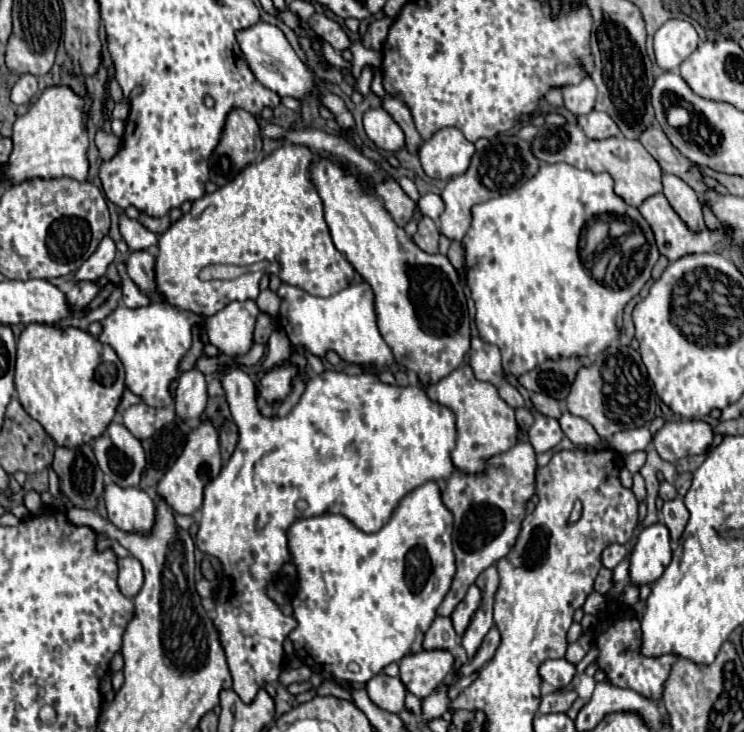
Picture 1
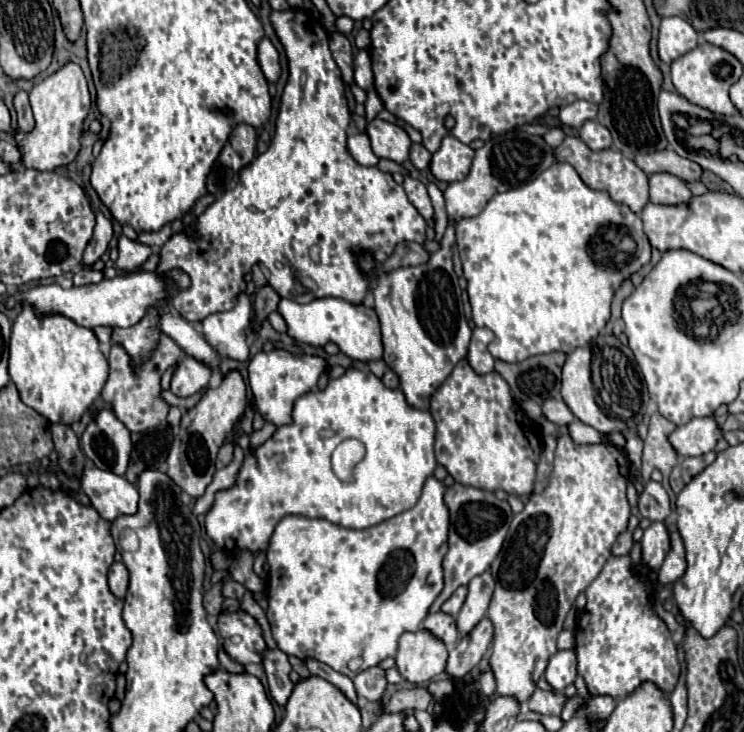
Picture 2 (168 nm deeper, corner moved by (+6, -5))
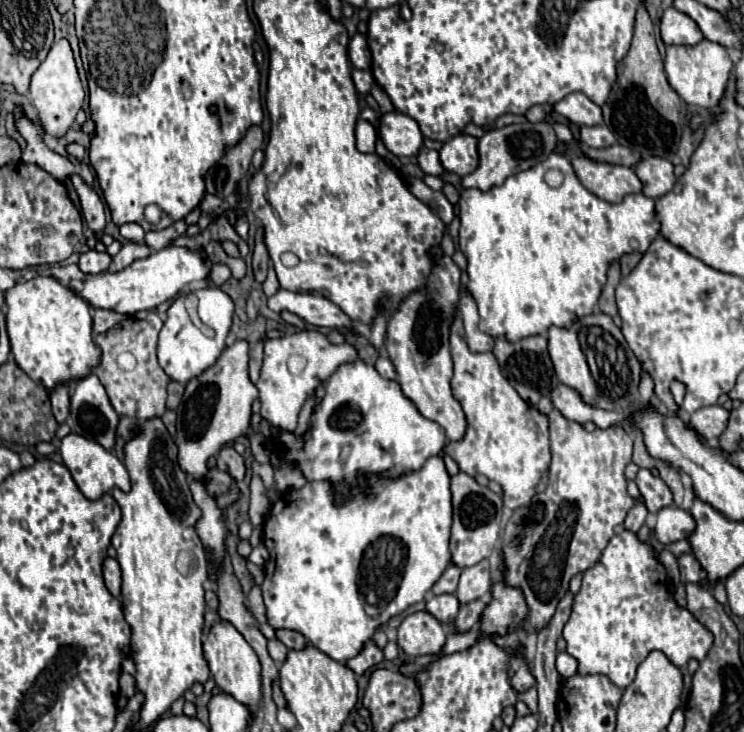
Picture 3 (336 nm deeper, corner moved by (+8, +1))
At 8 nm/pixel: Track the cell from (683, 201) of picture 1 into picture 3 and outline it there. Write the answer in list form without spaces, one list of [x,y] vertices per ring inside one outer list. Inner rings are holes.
[[[641,158],[635,166],[637,178],[643,182],[643,194],[649,198],[659,198],[667,194],[675,186],[673,164],[663,158]]]

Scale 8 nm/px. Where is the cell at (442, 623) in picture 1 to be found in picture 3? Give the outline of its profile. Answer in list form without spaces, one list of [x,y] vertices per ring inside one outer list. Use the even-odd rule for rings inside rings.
[[[439,594],[427,600],[427,612],[431,612],[439,622],[449,624],[455,620],[459,610],[459,602],[455,594]]]

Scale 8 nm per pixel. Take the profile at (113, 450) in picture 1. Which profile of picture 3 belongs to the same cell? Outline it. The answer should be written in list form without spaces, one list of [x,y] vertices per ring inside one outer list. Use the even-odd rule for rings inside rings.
[[[93,372],[79,378],[71,394],[71,414],[67,418],[71,430],[75,434],[83,434],[85,438],[97,440],[109,450],[115,444],[117,422],[119,416],[113,410],[99,378]]]

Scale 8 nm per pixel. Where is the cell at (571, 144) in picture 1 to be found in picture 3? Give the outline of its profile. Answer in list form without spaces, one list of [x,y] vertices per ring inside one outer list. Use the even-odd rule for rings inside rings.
[[[585,156],[573,158],[571,164],[573,164],[573,170],[575,170],[579,182],[589,192],[593,192],[595,196],[599,196],[607,202],[621,202],[627,194],[641,192],[641,188],[643,188],[641,180],[633,172],[633,168],[593,162]]]

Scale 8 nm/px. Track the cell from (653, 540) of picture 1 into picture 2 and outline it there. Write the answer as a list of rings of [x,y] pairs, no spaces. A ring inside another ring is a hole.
[[[653,522],[643,530],[641,538],[641,560],[647,568],[659,570],[669,552],[669,534],[663,522]]]

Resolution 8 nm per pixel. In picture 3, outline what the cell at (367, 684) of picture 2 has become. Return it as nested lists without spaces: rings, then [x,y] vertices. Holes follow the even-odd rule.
[[[369,640],[369,642],[365,642],[365,646],[361,648],[361,654],[357,654],[357,656],[353,656],[353,658],[347,660],[347,666],[349,666],[355,674],[363,674],[365,670],[377,666],[381,660],[383,660],[383,650],[381,650],[373,640]]]

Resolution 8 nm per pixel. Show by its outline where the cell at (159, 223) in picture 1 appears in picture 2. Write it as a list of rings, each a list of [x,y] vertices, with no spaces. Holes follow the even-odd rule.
[[[165,224],[161,230],[157,232],[139,232],[139,242],[151,246],[151,248],[161,248],[169,238],[171,238],[173,230],[169,224]]]

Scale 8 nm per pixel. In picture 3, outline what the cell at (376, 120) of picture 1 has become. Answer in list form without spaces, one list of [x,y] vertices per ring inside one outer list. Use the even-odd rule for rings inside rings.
[[[401,112],[383,114],[379,134],[387,150],[399,158],[415,156],[423,146],[423,134],[419,130],[419,124]]]

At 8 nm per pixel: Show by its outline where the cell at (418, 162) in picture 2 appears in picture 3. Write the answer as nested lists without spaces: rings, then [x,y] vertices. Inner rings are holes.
[[[423,148],[419,150],[419,166],[425,174],[433,174],[433,176],[439,176],[445,172],[445,168],[441,166],[439,162],[439,152],[437,150],[429,150],[429,148]]]

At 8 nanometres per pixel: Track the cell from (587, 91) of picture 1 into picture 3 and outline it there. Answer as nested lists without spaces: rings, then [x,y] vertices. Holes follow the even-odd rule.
[[[581,92],[569,94],[561,102],[557,102],[555,112],[559,112],[561,116],[579,126],[597,126],[603,122],[601,108]]]

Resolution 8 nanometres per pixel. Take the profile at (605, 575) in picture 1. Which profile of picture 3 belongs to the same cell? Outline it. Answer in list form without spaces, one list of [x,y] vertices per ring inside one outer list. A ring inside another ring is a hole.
[[[623,530],[609,540],[595,566],[583,572],[581,590],[575,594],[573,610],[563,628],[567,652],[577,658],[579,674],[605,674],[613,684],[625,688],[633,682],[637,666],[651,650],[661,650],[679,668],[685,668],[691,658],[699,662],[705,658],[713,646],[713,634],[709,634],[709,630],[705,630],[705,626],[701,626],[701,622],[697,622],[697,618],[693,618],[687,608],[677,606],[665,580],[665,566],[655,556],[653,546],[639,540],[635,532]]]

